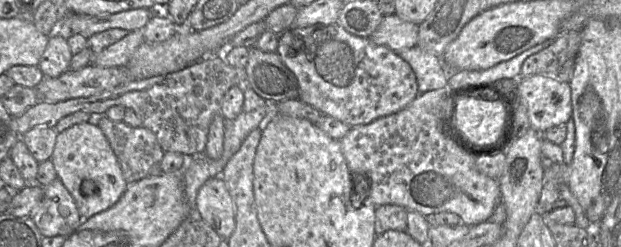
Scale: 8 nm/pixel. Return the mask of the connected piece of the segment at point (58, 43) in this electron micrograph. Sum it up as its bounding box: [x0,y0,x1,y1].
[37,32,72,77]

